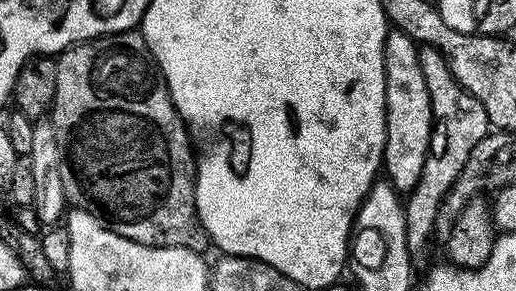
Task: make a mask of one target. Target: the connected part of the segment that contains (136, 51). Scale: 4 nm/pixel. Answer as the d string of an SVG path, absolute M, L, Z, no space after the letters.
M141 32L112 33L109 37L94 37L91 41L83 41L81 45L72 45L56 57L56 89L52 106L52 120L56 131L56 143L60 143L60 180L64 183L67 202L75 209L88 211L88 215L105 225L116 235L124 235L141 245L155 245L156 247L184 247L195 251L205 250L208 245L206 229L200 223L196 211L196 187L194 175L196 172L196 154L182 116L170 98L166 81L158 66L154 63L154 56L142 38Z

